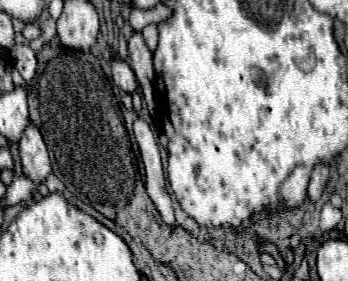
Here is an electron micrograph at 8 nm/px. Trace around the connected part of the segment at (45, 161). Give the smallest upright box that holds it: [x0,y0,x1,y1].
[18,124,52,184]

